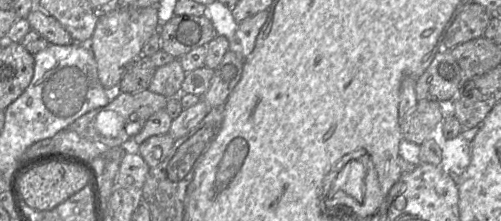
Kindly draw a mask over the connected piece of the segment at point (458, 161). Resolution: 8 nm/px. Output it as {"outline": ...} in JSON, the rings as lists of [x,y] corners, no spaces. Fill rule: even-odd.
{"outline":[[[440,133],[432,138],[442,151],[440,167],[442,170],[455,178],[459,177],[469,166],[471,161],[471,143],[462,136],[447,139]]]}

